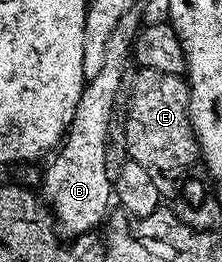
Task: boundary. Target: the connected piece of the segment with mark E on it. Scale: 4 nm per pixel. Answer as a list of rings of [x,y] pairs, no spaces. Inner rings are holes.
[[[140,68],[137,73],[132,97],[128,100],[128,117],[122,121],[128,159],[138,162],[138,166],[150,173],[161,197],[172,198],[181,191],[181,178],[189,175],[188,167],[195,160],[197,163],[200,156],[192,125],[192,89],[184,76],[162,74],[149,68]]]

